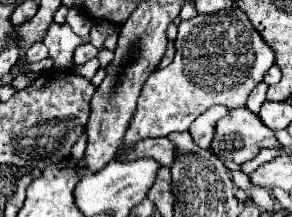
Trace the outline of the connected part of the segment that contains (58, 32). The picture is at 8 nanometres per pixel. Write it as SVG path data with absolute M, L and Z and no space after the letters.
M52 22L50 28L46 30L42 42L48 46L50 56L52 56L54 62L56 62L56 68L70 70L70 68L74 66L74 64L72 64L74 48L76 48L78 44L84 44L86 40L78 38L68 24L56 24L56 22Z

